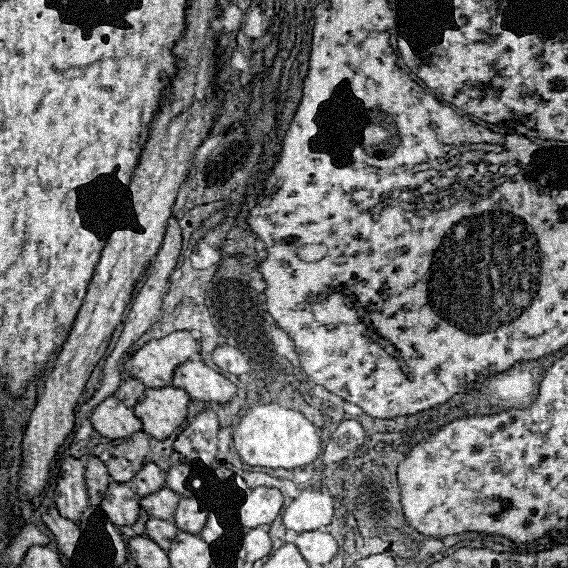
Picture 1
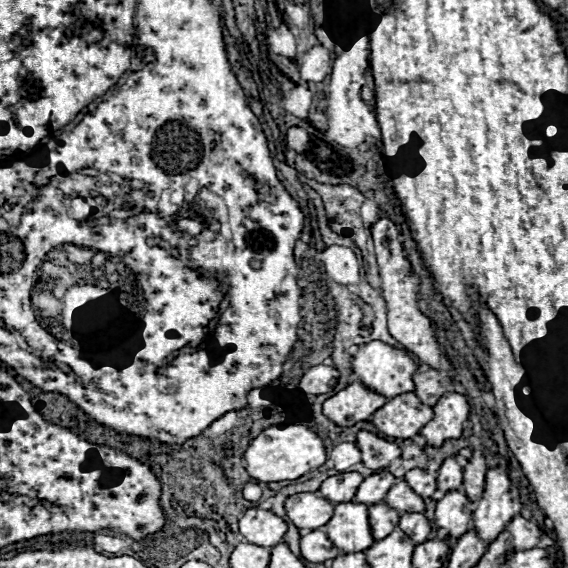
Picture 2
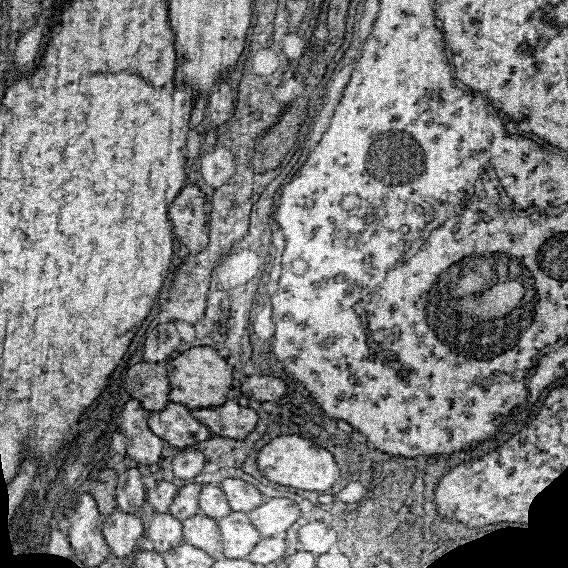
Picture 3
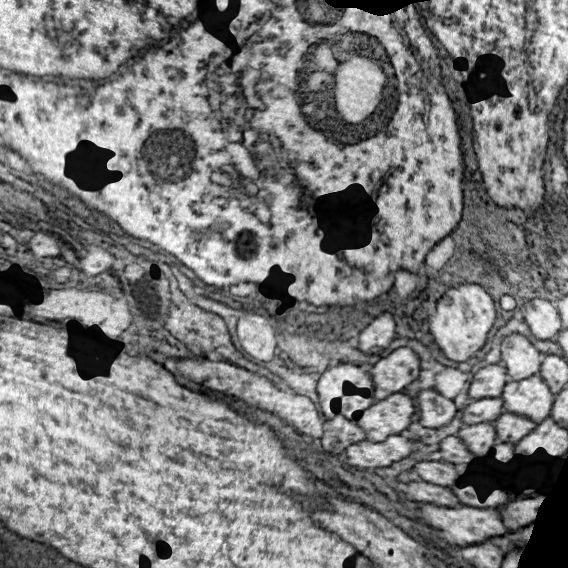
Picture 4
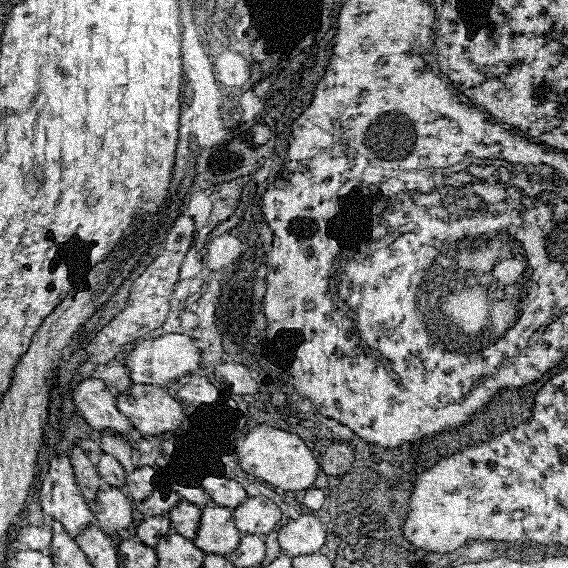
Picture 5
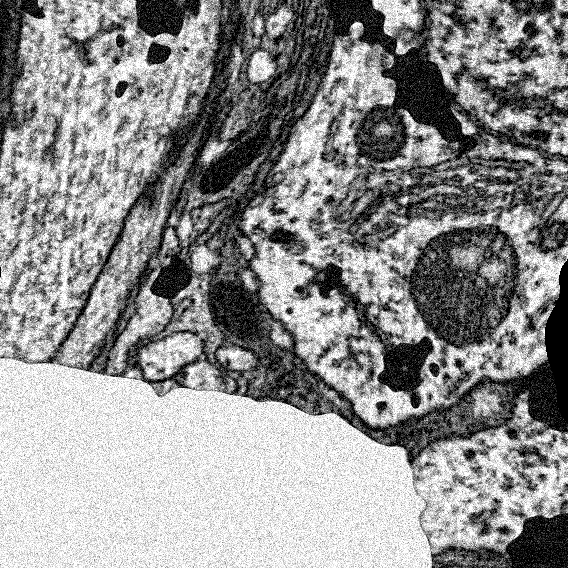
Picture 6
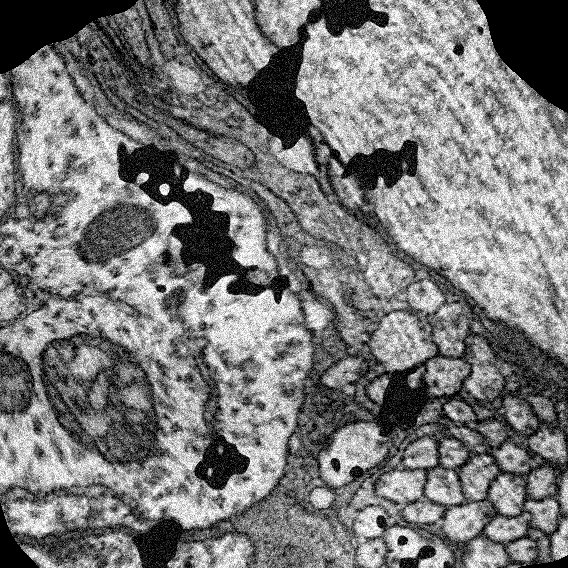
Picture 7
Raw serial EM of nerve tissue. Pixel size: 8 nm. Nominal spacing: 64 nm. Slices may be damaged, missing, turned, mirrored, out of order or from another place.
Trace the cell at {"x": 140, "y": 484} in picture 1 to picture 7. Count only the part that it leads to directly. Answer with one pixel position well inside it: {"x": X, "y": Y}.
{"x": 493, "y": 432}

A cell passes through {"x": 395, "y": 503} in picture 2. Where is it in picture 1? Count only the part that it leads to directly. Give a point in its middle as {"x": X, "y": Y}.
{"x": 162, "y": 505}

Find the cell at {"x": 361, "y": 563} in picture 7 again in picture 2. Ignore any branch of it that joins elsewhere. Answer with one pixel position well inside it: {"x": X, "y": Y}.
{"x": 246, "y": 560}

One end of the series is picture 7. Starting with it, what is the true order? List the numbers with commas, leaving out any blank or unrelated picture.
7, 3, 4, 2, 5, 6, 1

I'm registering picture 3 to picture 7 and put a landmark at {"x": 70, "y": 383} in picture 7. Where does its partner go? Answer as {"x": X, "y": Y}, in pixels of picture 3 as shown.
{"x": 506, "y": 289}

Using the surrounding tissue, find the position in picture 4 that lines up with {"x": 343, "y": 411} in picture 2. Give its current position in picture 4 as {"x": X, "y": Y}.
{"x": 397, "y": 369}

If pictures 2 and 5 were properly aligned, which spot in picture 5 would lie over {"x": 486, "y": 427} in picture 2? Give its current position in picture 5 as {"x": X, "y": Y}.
{"x": 65, "y": 418}

